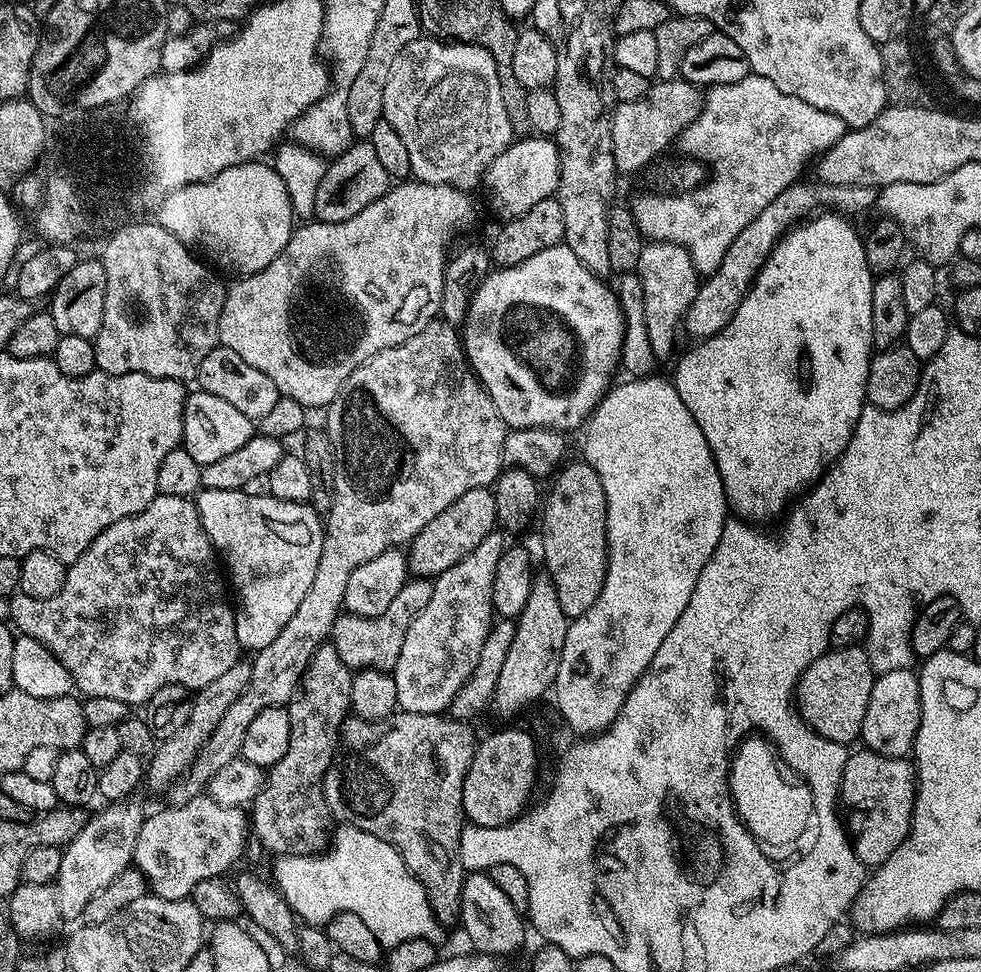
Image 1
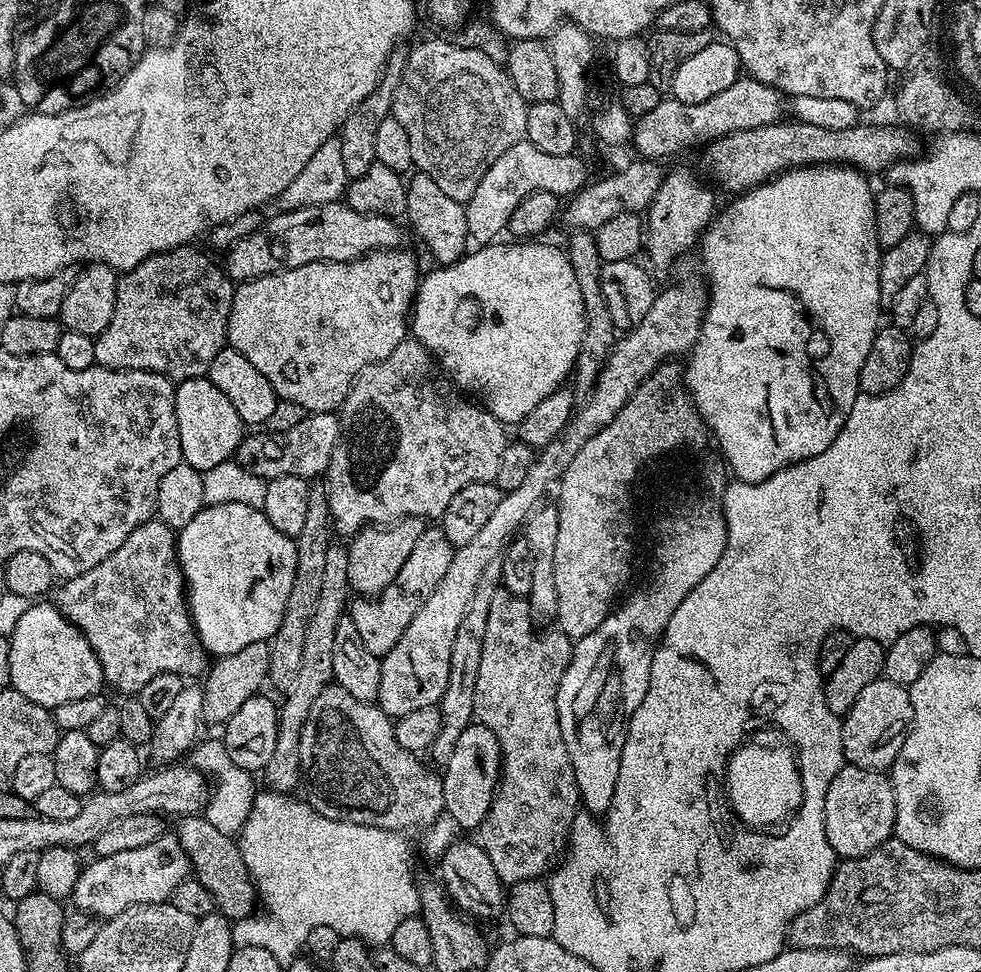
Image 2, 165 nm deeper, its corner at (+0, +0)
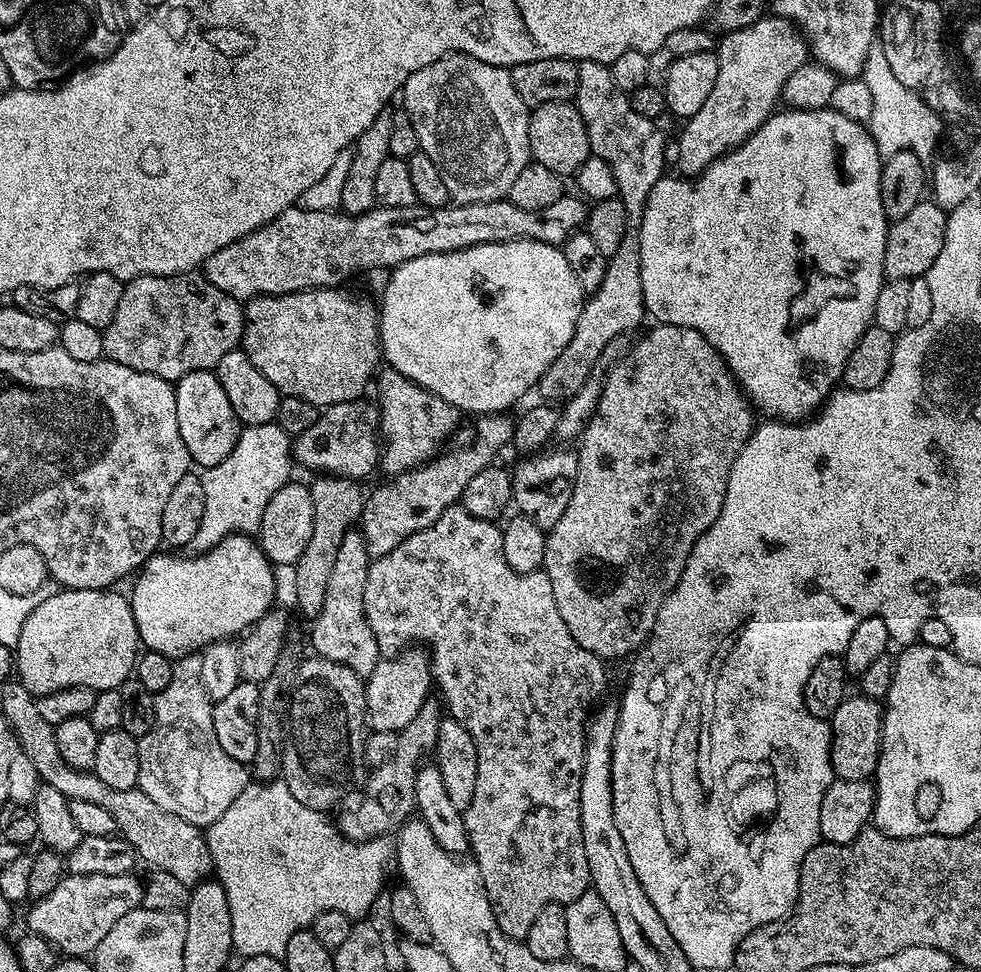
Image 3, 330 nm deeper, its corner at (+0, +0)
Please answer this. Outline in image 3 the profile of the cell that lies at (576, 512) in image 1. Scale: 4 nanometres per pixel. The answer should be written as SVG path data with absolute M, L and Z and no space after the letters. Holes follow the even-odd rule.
M667 322L657 323L656 328L652 328L637 344L633 343L625 352L624 357L611 368L607 369L604 377L604 389L598 398L598 404L594 410L592 417L588 419L588 424L584 428L584 435L579 437L578 445L578 478L574 482L574 494L570 494L570 506L566 506L562 518L558 518L558 522L554 522L552 528L546 532L546 554L544 555L543 571L550 578L550 586L554 586L554 602L558 602L558 614L562 614L562 622L566 622L566 630L570 630L570 634L574 638L574 642L578 642L578 646L586 646L586 650L590 650L596 656L605 662L611 660L620 660L623 656L631 657L644 647L644 643L651 636L654 630L654 622L658 618L658 610L662 610L662 602L664 599L676 589L676 584L682 578L682 570L686 566L686 562L690 558L690 550L698 542L698 538L702 538L702 534L706 530L710 530L712 523L718 518L718 514L722 510L722 502L726 498L726 486L730 482L730 470L734 466L734 462L738 458L738 454L742 450L742 446L746 446L746 442L752 436L754 427L754 409L744 391L735 378L732 377L731 370L726 366L724 359L718 354L718 350L714 350L714 346L710 346L710 342L706 342L706 338L702 338L702 334L698 334L698 330L694 330L690 326L682 326L681 324L669 324Z

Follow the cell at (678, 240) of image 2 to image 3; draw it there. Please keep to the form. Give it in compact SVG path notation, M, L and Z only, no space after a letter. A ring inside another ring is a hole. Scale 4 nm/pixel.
M775 14L765 15L763 20L754 22L754 26L727 33L719 41L715 53L720 65L714 90L710 90L698 114L683 121L684 129L680 132L676 164L688 178L705 172L719 156L737 148L754 134L754 130L762 127L781 99L786 78L801 68L810 56L800 29Z

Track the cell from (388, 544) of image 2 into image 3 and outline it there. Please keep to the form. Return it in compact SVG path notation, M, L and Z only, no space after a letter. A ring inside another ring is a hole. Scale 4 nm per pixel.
M490 412L475 417L472 425L461 427L453 435L449 447L443 454L437 454L425 464L412 468L409 472L399 472L391 477L381 488L369 491L364 498L364 509L358 521L358 530L368 544L369 556L375 558L390 554L398 542L410 538L418 530L426 530L430 522L442 514L452 504L459 501L466 482L478 474L488 464L497 459L496 451L512 438L514 420L503 412Z

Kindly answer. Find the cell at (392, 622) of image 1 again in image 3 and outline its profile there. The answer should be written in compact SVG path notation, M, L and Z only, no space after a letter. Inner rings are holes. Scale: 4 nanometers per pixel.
M459 502L452 504L446 510L442 510L442 514L438 514L438 518L434 522L430 522L430 526L426 526L426 530L418 530L414 534L410 534L410 538L398 542L398 546L394 546L394 550L390 550L390 554L382 554L373 559L371 566L368 567L368 573L366 574L366 598L364 599L364 609L366 610L366 622L370 622L370 630L374 630L374 642L378 642L378 650L380 651L381 657L387 658L389 656L396 656L399 652L403 652L404 649L413 646L426 646L432 661L432 678L438 692L440 688L438 696L442 701L443 707L446 709L447 715L460 722L465 730L469 732L470 738L473 739L474 746L477 750L477 780L474 782L473 798L469 803L468 808L463 811L470 856L482 874L484 889L488 895L488 901L490 902L498 926L511 938L511 940L523 941L524 935L530 930L530 926L534 923L534 918L542 910L542 906L546 906L547 904L562 904L567 906L570 902L574 902L578 899L583 892L589 891L592 883L592 879L590 878L590 866L586 862L586 846L582 846L580 783L582 782L586 725L590 719L590 709L601 703L602 697L600 697L600 695L603 694L604 687L608 684L607 678L604 677L604 668L606 668L605 661L601 660L600 657L596 656L590 650L586 650L586 646L578 646L578 642L574 642L570 630L566 630L566 622L562 622L562 614L558 614L558 602L554 602L554 586L550 586L550 578L548 575L543 570L531 572L530 574L518 574L518 570L510 570L510 566L506 562L506 554L502 554L502 534L500 533L500 528L497 527L493 521L474 518L474 514L470 514L464 508L463 504Z

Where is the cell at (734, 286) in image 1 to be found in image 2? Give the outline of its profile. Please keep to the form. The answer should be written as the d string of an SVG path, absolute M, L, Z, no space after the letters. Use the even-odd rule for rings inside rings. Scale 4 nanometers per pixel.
M703 283L676 284L665 292L664 289L657 291L646 318L642 318L638 326L627 329L617 339L612 353L606 358L606 366L602 366L598 382L592 387L587 401L576 408L572 419L564 427L564 433L554 438L554 442L550 442L545 448L539 449L534 466L530 466L530 474L526 474L522 486L501 495L498 507L487 520L486 526L482 526L480 533L471 542L466 542L466 546L453 551L450 566L446 566L442 582L434 586L434 594L426 598L418 614L414 614L410 626L406 626L402 638L398 638L396 645L382 657L382 682L378 703L386 715L399 718L432 704L439 705L446 690L446 678L450 678L450 649L458 634L458 625L466 615L466 606L470 606L470 598L474 598L474 590L478 586L478 578L482 578L482 570L486 570L486 565L503 556L505 548L517 539L524 523L545 499L543 496L548 487L551 484L553 487L563 476L566 466L574 462L574 454L578 454L578 450L582 450L582 446L586 446L586 442L594 438L594 434L598 434L602 426L609 424L614 414L622 410L622 406L626 406L641 382L659 364L667 364L680 358L676 356L683 357L691 353L700 337L709 299L708 289Z

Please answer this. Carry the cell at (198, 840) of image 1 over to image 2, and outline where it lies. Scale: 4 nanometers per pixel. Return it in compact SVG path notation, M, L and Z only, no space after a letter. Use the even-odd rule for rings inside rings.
M165 834L138 850L122 850L119 854L96 856L93 864L85 863L70 897L79 911L97 918L111 918L122 910L139 904L162 904L183 880L189 879L188 855L180 837Z

